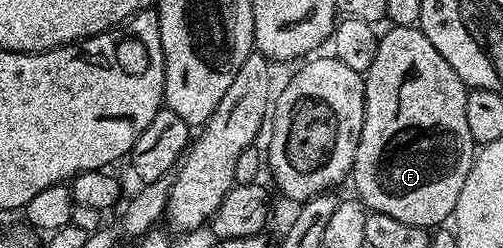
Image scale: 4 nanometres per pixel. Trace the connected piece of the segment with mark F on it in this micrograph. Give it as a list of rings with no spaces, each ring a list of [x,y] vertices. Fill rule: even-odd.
[[[391,26],[388,29],[387,33],[384,31],[380,35],[377,58],[373,58],[373,66],[369,66],[369,70],[365,73],[363,125],[361,126],[361,138],[357,142],[357,154],[351,167],[350,179],[355,180],[354,195],[362,200],[371,212],[389,214],[389,218],[397,218],[397,222],[405,222],[409,226],[417,226],[424,230],[434,230],[446,225],[454,217],[457,198],[461,198],[461,186],[465,186],[465,178],[469,178],[471,163],[475,161],[477,145],[473,134],[469,134],[469,122],[465,119],[465,98],[469,89],[457,74],[457,70],[453,70],[453,66],[449,66],[449,62],[445,62],[445,58],[437,54],[437,46],[433,46],[433,42],[429,42],[429,38],[425,38],[425,34],[418,27]]]

